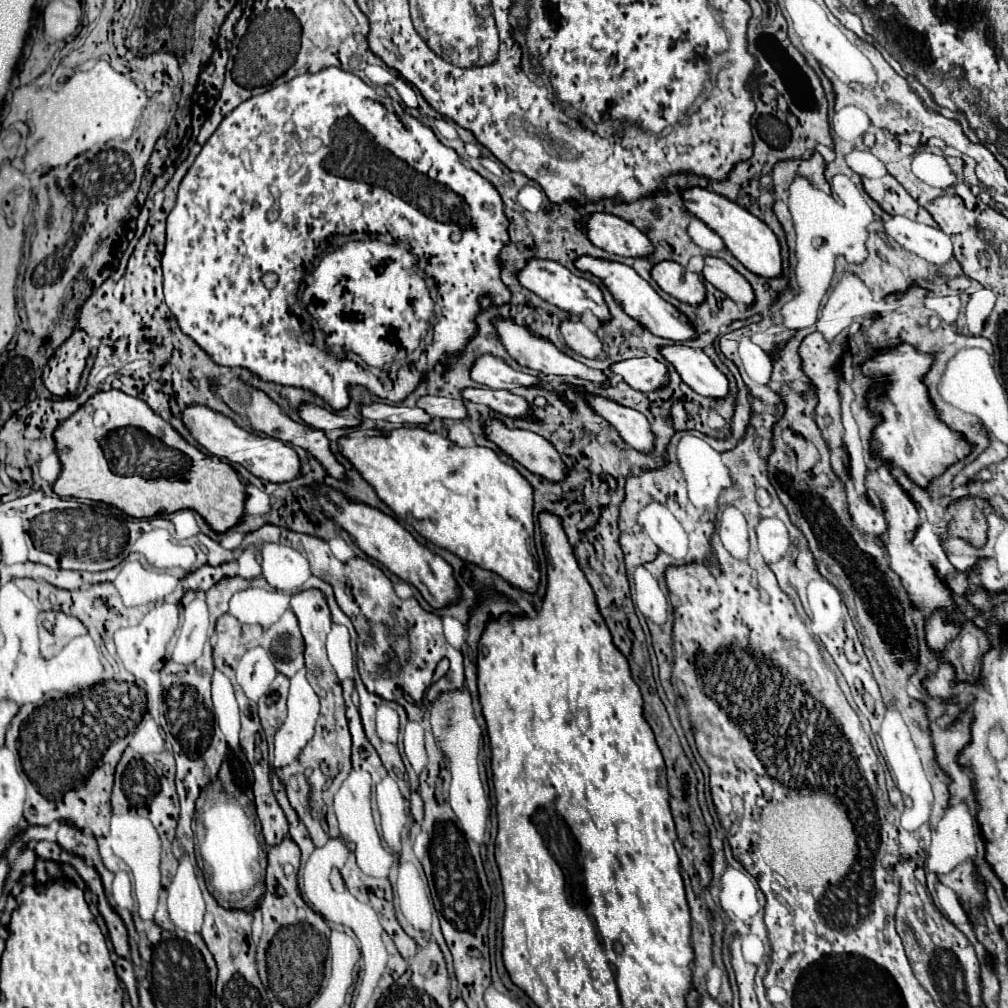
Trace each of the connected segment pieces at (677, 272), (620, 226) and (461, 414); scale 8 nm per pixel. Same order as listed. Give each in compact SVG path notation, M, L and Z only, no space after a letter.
M660 262L652 268L652 278L656 284L676 300L690 304L692 308L700 306L700 300L706 296L706 286L698 274L688 272L676 262Z
M594 214L586 224L592 244L606 252L630 258L648 258L654 254L654 246L648 236L618 216Z
M424 396L424 398L418 400L418 408L426 410L432 418L450 418L450 420L464 420L464 418L468 418L464 400Z

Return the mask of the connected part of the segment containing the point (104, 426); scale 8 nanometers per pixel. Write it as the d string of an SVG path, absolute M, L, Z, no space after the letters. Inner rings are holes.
M120 390L98 392L78 412L74 412L66 422L58 426L54 438L62 462L62 472L54 484L54 492L62 498L72 496L72 498L106 502L134 518L152 518L162 512L170 514L182 508L190 508L198 512L214 532L230 530L244 516L246 486L242 484L238 472L228 462L204 454L196 446L188 444L166 420L162 420L156 412L152 412L148 404L140 398L128 396ZM128 426L146 430L150 436L162 440L168 448L178 450L176 458L168 458L168 472L158 474L158 464L152 464L152 468L144 468L146 478L142 478L142 476L116 476L108 468L108 460L104 460L104 448L100 448L100 436L108 436L108 432L116 432L116 428L128 428Z

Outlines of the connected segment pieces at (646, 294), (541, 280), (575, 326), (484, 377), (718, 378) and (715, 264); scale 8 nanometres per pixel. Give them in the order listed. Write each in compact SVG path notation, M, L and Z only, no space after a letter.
M592 256L578 258L576 268L582 270L582 272L586 270L586 272L592 272L594 276L598 276L608 286L612 296L622 304L624 312L628 316L632 316L634 320L638 320L640 324L644 324L654 336L660 336L660 338L666 338L666 340L672 340L672 342L696 340L696 330L692 328L688 318L678 308L674 308L670 302L666 302L642 276L638 276L634 272L634 268L630 268L626 264L620 264L620 262L598 260L598 258L592 258Z
M530 260L524 266L524 270L518 274L518 280L520 280L520 284L524 288L532 290L534 294L538 294L546 302L558 306L560 310L568 312L570 316L578 316L580 318L584 312L592 312L598 318L600 324L608 324L612 320L612 314L610 314L610 310L608 310L608 306L604 302L602 290L594 282L572 274L568 268L560 266L558 262L552 262L552 260Z
M566 320L560 326L564 342L582 358L600 358L604 354L602 342L580 320Z
M490 354L476 358L476 362L472 366L472 380L480 382L488 388L494 388L494 390L500 390L500 388L512 390L512 388L518 388L518 386L532 388L540 382L538 376L518 372L518 370L510 368L504 360L490 356Z
M672 344L662 348L660 352L694 392L716 400L726 398L728 378L714 366L704 350L690 348L686 344Z
M708 256L702 276L734 302L740 302L746 306L754 304L754 290L748 284L748 280L742 274L738 274L732 266L728 266L724 260Z

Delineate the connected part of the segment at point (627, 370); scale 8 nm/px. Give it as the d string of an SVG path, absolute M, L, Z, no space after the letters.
M632 358L612 366L614 374L620 374L624 382L640 392L654 392L668 384L668 368L666 364L658 362L656 358Z

